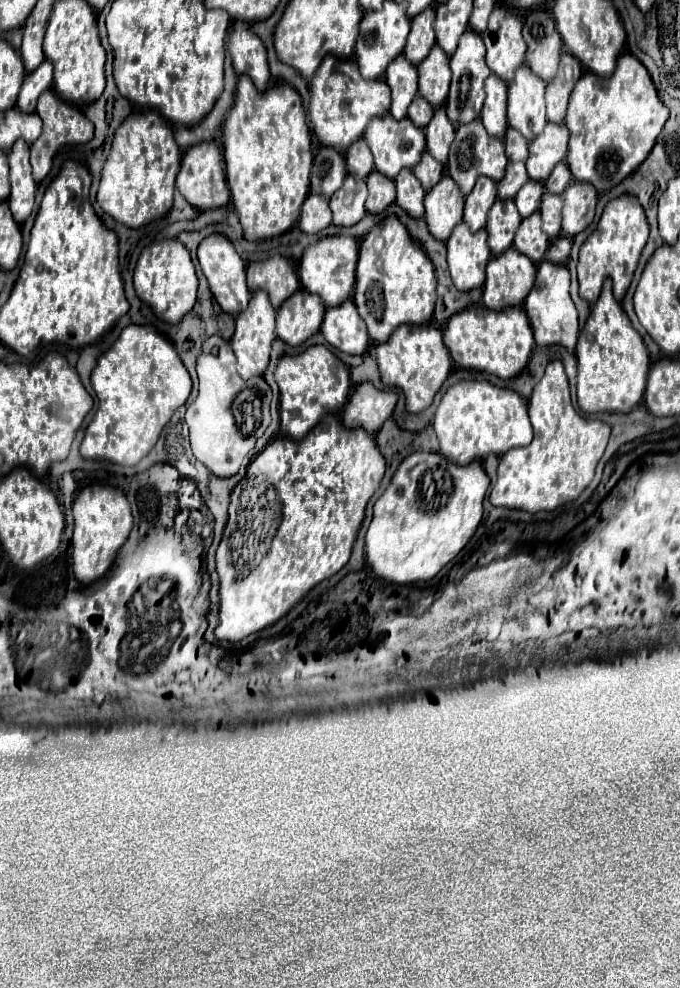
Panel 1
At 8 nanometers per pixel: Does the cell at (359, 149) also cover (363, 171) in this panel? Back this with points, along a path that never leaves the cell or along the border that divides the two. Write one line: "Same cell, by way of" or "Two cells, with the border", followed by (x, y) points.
Same cell, by way of (365, 160)

